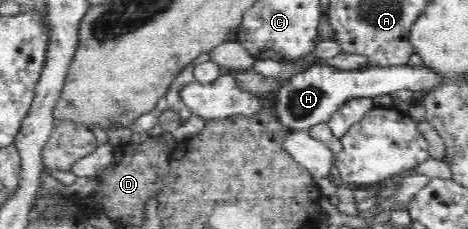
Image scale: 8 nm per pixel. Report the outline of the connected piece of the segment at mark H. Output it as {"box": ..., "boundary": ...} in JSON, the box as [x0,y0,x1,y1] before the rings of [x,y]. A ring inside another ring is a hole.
{"box":[272,62,443,131],"boundary":[[[313,62],[305,70],[287,79],[276,90],[277,97],[272,109],[283,127],[290,131],[309,131],[309,128],[322,122],[328,122],[330,116],[351,98],[373,98],[391,95],[397,90],[426,92],[443,84],[439,73],[423,65],[403,66],[367,66],[355,70],[339,70],[321,62]]]}

